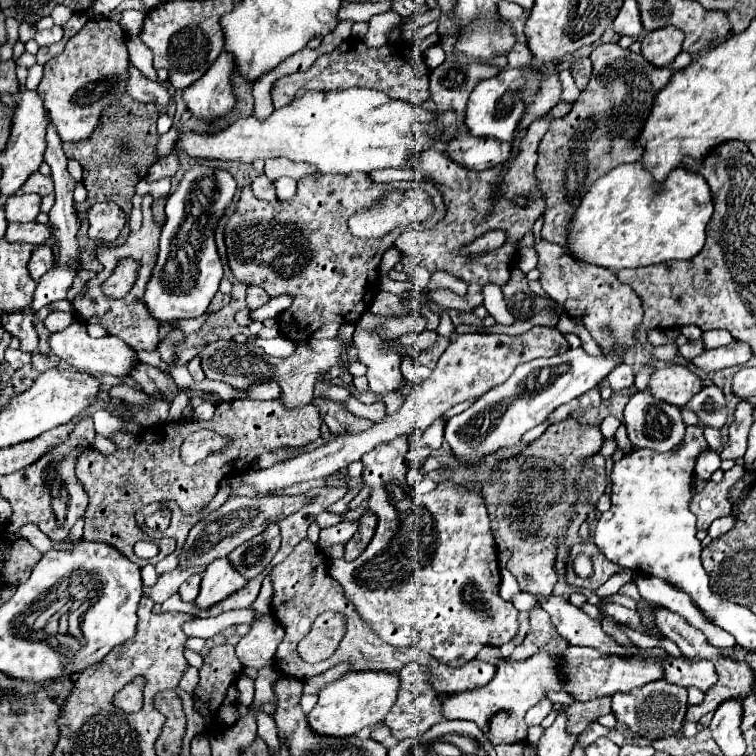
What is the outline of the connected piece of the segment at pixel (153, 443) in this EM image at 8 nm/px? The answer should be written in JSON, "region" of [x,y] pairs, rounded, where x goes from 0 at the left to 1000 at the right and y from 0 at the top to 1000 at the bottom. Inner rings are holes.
{"region":[[[312,528],[302,533],[288,533],[286,546],[278,557],[222,557],[206,565],[185,570],[180,578],[175,575],[151,575],[148,583],[156,589],[156,597],[148,602],[135,602],[127,594],[114,597],[103,604],[101,628],[111,642],[119,668],[114,673],[114,694],[111,694],[111,716],[140,716],[156,724],[172,742],[183,750],[190,745],[209,745],[222,731],[230,729],[233,713],[201,713],[196,710],[180,689],[183,673],[204,663],[233,663],[243,681],[265,679],[286,655],[288,636],[296,631],[310,631],[333,618],[333,612],[354,594],[373,589],[405,589],[423,578],[423,552],[421,538],[394,538],[394,544],[384,544],[384,538],[373,538],[373,530],[336,530],[336,528]],[[262,567],[280,567],[294,578],[302,578],[304,586],[296,591],[296,599],[275,602],[267,612],[246,615],[238,610],[238,589],[249,573]],[[180,716],[201,716],[209,721],[212,731],[201,739],[185,739],[177,731]]]}

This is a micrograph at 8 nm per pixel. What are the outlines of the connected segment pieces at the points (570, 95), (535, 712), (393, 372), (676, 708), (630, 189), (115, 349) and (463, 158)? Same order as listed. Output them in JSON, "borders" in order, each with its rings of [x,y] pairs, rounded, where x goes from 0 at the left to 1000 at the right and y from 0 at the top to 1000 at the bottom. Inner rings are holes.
{"borders":[[[[751,91],[741,97],[741,110],[743,110],[743,126],[741,126],[741,134],[746,134],[746,136],[759,136],[759,134],[765,131],[767,120],[765,120],[765,115],[759,112],[759,104],[757,104],[757,99],[754,99]]],[[[720,925],[720,927],[714,927],[712,933],[706,933],[704,938],[698,938],[693,954],[696,954],[698,962],[701,962],[701,959],[714,959],[728,940],[730,940],[730,927],[728,927],[728,925]]],[[[468,440],[471,470],[487,483],[487,507],[495,522],[526,517],[534,507],[529,491],[529,470],[508,464],[508,451],[495,440]]],[[[865,901],[847,911],[836,911],[833,917],[815,917],[810,922],[810,940],[823,959],[831,959],[847,975],[865,980],[899,970],[902,951],[907,943],[907,925],[907,909],[892,909],[881,901]]],[[[849,213],[825,216],[817,218],[812,226],[807,226],[804,231],[799,231],[796,237],[791,237],[772,258],[754,298],[751,324],[762,343],[802,353],[810,361],[825,353],[849,353],[889,343],[915,343],[931,327],[934,316],[931,306],[942,282],[944,282],[944,266],[939,258],[939,247],[934,237],[929,237],[921,226],[897,218],[881,234],[881,239],[868,242],[868,237],[849,221]]],[[[101,425],[95,430],[90,430],[85,438],[77,438],[77,440],[69,440],[69,448],[66,448],[66,459],[69,464],[90,478],[98,488],[108,491],[108,493],[122,493],[122,496],[151,496],[151,499],[169,499],[175,493],[175,488],[185,480],[183,478],[183,470],[180,464],[167,456],[159,446],[148,446],[148,443],[140,443],[140,446],[132,446],[132,448],[124,448],[114,440],[114,430],[108,425]]],[[[606,176],[590,194],[590,202],[608,218],[616,218],[619,224],[648,224],[653,218],[661,218],[677,208],[677,189],[646,184],[646,181],[616,181],[614,176]]]]}

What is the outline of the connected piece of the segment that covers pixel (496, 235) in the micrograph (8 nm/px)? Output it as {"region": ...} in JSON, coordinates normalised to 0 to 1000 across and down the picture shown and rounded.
{"region":[[[648,306],[643,311],[632,313],[630,319],[624,319],[619,327],[612,327],[610,332],[612,337],[638,335],[638,332],[648,332],[648,329],[661,327],[667,319],[669,319],[667,306]]]}

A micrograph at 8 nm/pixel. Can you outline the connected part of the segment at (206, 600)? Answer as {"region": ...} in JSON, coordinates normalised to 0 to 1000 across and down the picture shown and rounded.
{"region":[[[283,739],[267,761],[267,774],[265,774],[265,787],[259,790],[259,800],[265,806],[275,806],[278,800],[299,792],[310,782],[320,779],[325,774],[325,766],[304,750],[304,739]]]}

